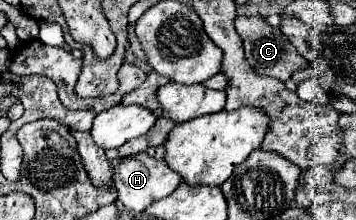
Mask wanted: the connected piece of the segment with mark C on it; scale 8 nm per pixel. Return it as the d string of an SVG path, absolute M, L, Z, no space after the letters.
M236 17L234 27L238 35L244 41L244 53L246 61L252 69L256 69L262 75L276 77L280 81L288 81L294 71L304 69L308 63L296 53L296 49L290 45L290 41L284 37L284 33L278 27L272 27L264 17Z

